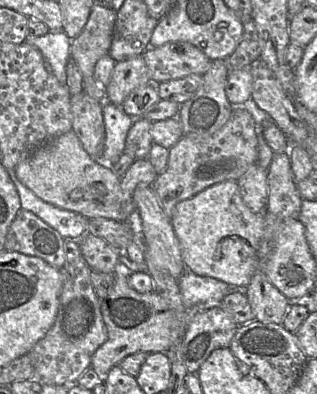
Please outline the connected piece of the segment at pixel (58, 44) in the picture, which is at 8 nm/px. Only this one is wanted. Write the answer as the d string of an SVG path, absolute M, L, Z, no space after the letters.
M62 30L49 31L38 37L27 36L25 42L36 47L42 54L45 63L58 81L66 85L66 64L70 59L71 39Z

